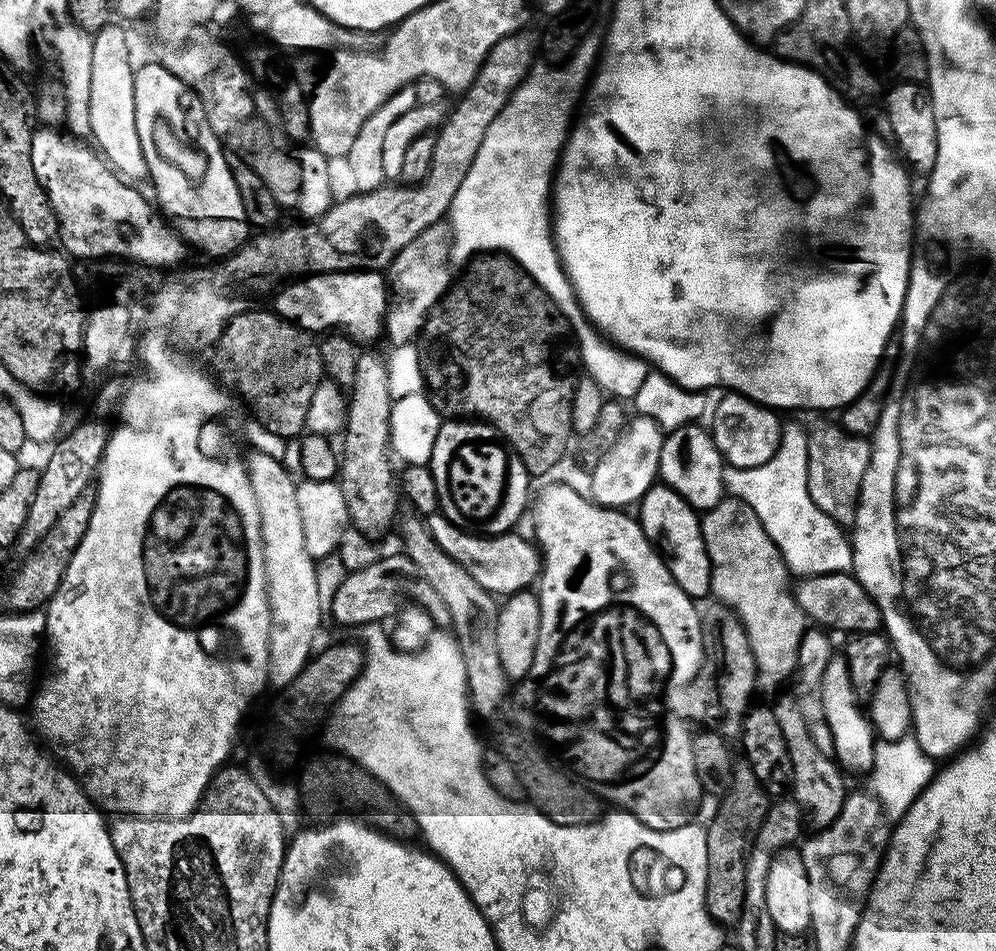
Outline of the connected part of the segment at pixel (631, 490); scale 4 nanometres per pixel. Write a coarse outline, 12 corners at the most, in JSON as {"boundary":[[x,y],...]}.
{"boundary":[[633,415],[591,468],[591,499],[627,509],[657,483],[665,431]]}

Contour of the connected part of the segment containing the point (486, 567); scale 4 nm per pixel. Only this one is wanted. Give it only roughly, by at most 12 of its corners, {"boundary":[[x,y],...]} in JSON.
{"boundary":[[426,523],[440,547],[495,596],[539,579],[541,553],[517,531]]}

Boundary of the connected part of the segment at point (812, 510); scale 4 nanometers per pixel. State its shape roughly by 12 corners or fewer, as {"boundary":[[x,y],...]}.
{"boundary":[[807,431],[768,463],[724,468],[791,573],[849,571],[849,537],[808,492]]}

